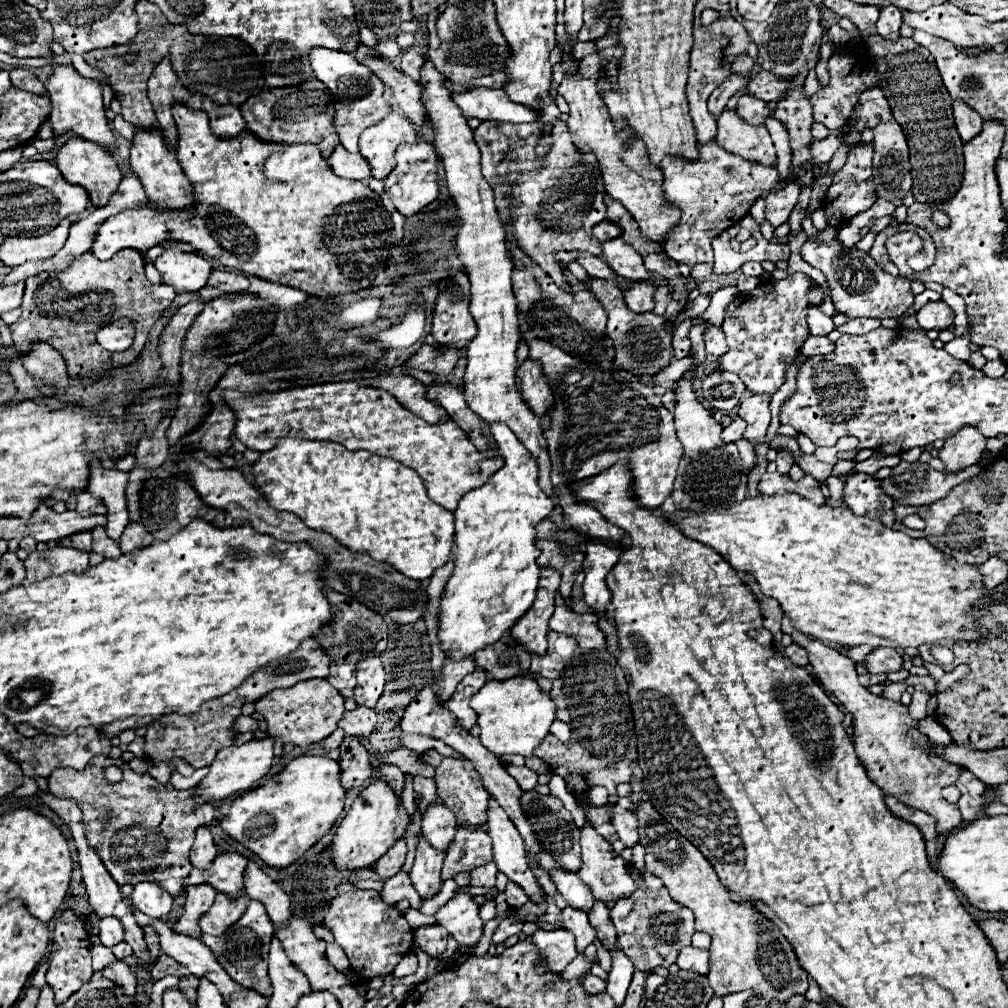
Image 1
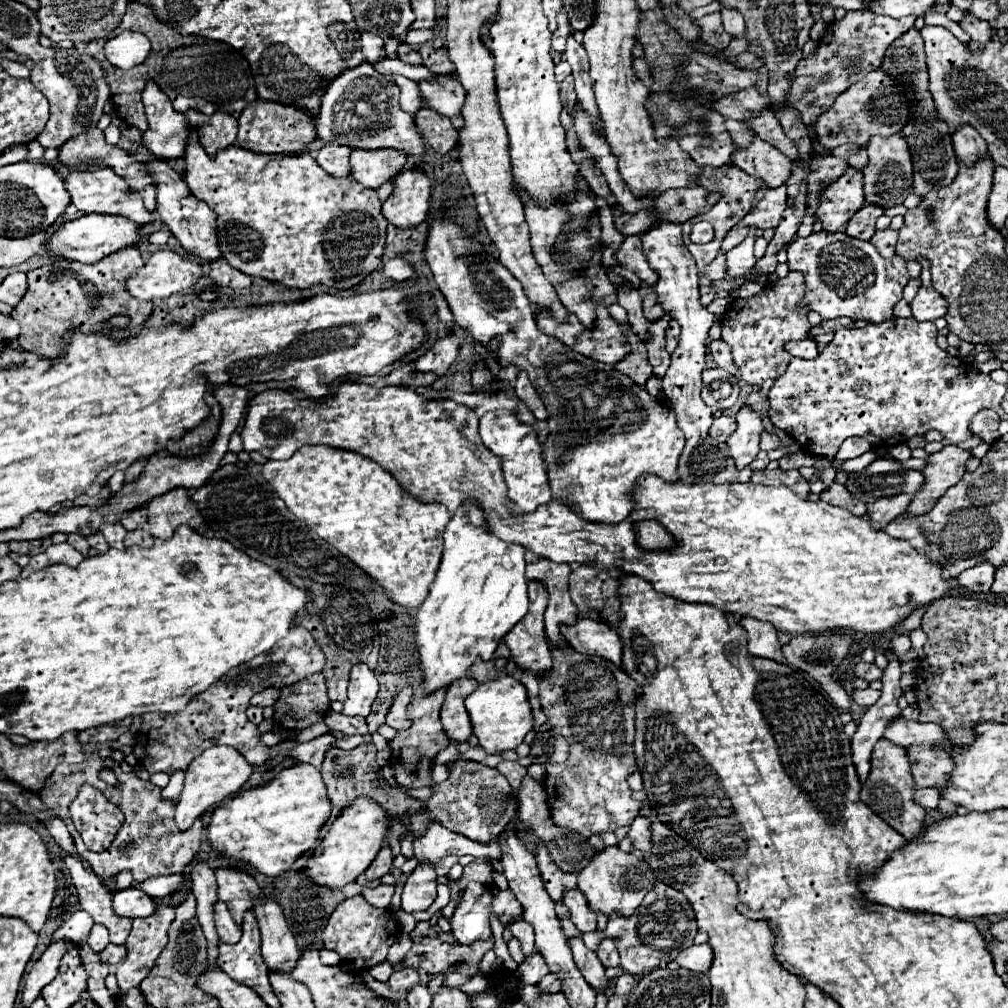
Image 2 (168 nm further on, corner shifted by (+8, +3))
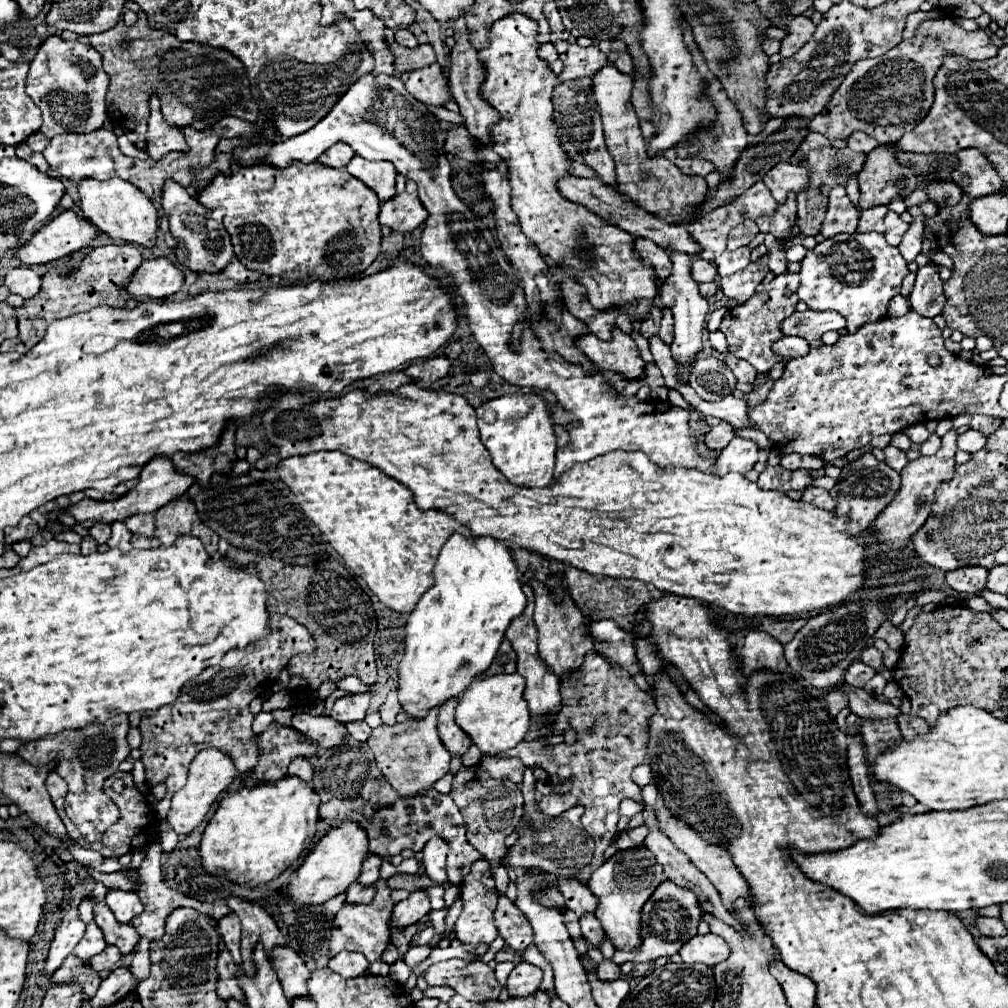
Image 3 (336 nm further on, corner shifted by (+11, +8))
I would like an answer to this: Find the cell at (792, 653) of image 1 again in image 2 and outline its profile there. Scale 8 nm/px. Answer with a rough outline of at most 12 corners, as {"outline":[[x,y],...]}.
{"outline":[[849,633],[791,637],[789,665],[809,673],[837,707],[853,699],[837,669],[855,639]]}

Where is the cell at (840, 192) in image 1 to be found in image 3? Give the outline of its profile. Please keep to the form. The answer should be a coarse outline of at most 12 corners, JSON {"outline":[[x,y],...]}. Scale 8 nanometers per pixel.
{"outline":[[842,186],[832,188],[820,234],[852,234],[860,210]]}

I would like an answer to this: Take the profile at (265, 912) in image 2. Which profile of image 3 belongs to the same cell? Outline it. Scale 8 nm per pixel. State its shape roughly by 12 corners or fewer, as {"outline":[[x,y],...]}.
{"outline":[[276,946],[270,964],[288,1000],[308,996],[310,970],[292,946]]}

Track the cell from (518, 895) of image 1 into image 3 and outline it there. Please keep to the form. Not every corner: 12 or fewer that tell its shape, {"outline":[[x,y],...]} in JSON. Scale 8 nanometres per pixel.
{"outline":[[498,896],[494,924],[518,954],[532,928],[508,896]]}

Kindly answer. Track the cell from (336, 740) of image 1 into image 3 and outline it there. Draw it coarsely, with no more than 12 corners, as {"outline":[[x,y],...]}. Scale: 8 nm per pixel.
{"outline":[[296,758],[288,766],[290,776],[310,780],[314,774],[312,760]]}

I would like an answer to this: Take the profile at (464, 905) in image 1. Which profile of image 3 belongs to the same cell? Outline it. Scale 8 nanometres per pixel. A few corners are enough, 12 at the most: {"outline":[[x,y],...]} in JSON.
{"outline":[[488,860],[460,884],[464,902],[456,938],[476,946],[498,936],[498,892]]}

